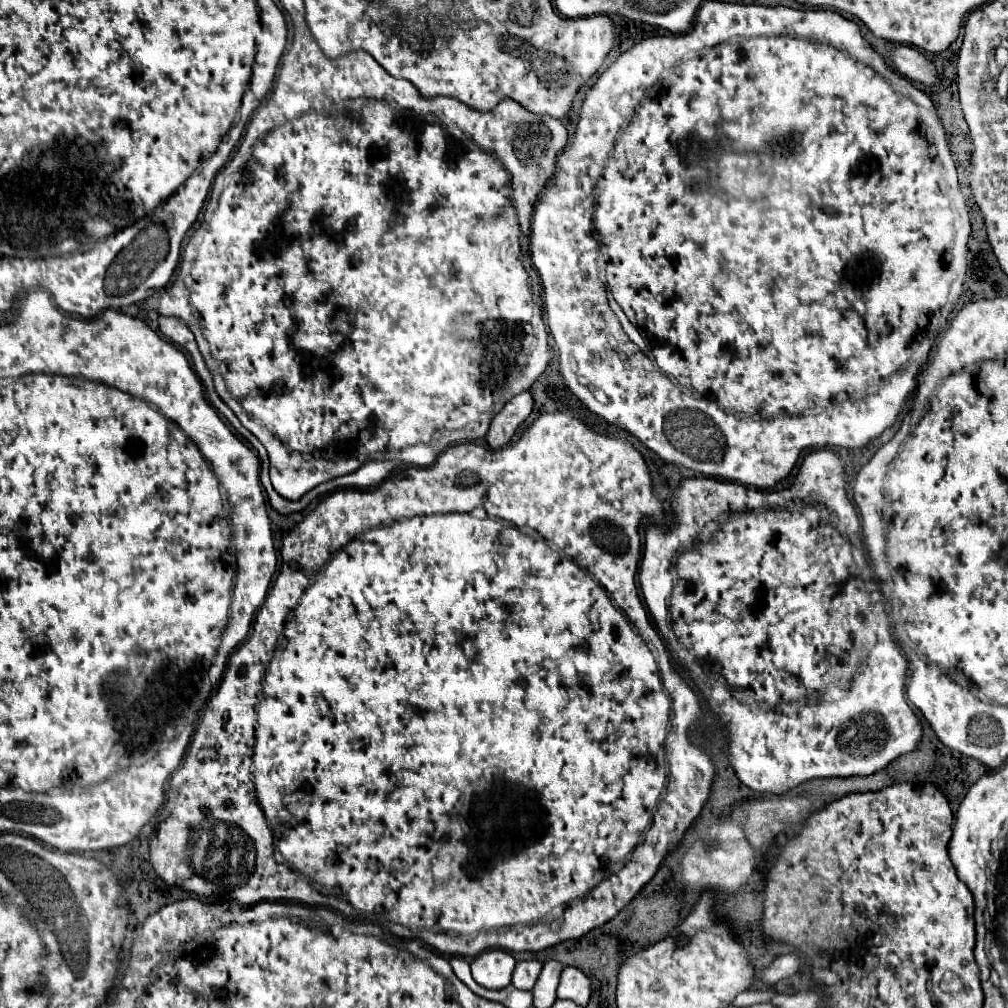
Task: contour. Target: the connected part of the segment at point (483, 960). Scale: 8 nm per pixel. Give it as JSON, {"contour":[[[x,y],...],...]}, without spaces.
{"contour":[[[489,949],[477,955],[471,963],[473,979],[487,989],[503,989],[511,985],[511,975],[515,969],[515,959],[507,951]]]}

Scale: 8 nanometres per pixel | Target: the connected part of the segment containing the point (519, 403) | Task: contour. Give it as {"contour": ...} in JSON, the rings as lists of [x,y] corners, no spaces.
{"contour":[[[523,391],[515,395],[493,419],[489,433],[487,433],[487,443],[491,449],[499,449],[511,441],[515,435],[517,427],[531,415],[533,411],[533,395],[531,391]]]}

